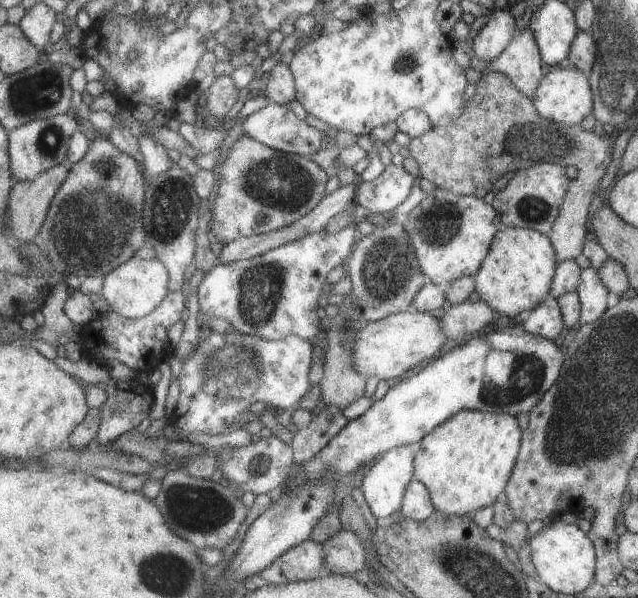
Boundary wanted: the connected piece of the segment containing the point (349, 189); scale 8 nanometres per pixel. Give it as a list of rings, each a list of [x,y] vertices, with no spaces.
[[[354,180],[352,184],[342,186],[342,188],[338,188],[334,194],[326,196],[326,198],[322,200],[322,204],[318,204],[318,208],[314,208],[314,212],[310,212],[308,216],[304,216],[304,218],[298,220],[296,224],[286,226],[286,228],[280,228],[280,230],[274,230],[274,232],[268,232],[268,234],[258,234],[258,236],[240,238],[240,240],[234,240],[234,242],[226,244],[224,250],[222,250],[222,254],[220,254],[220,262],[228,264],[228,262],[236,262],[236,260],[252,260],[252,258],[256,258],[256,256],[262,256],[262,254],[274,250],[274,248],[282,248],[282,246],[286,246],[286,244],[292,244],[292,242],[296,242],[296,240],[302,240],[302,238],[310,236],[310,234],[316,234],[316,232],[324,232],[326,224],[328,224],[334,216],[342,214],[342,210],[350,210],[350,206],[352,206],[354,200],[356,200],[356,194],[358,194],[358,182]]]

